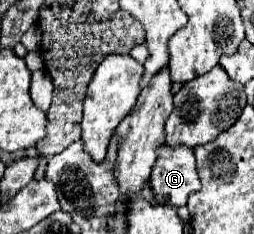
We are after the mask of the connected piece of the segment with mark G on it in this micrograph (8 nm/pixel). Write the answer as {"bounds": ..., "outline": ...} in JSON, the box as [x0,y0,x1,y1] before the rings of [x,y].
{"bounds":[151,145,201,207],"outline":[[[163,145],[157,151],[157,161],[151,171],[151,185],[159,203],[181,207],[187,203],[189,195],[201,189],[195,155],[191,147],[169,147]]]}

